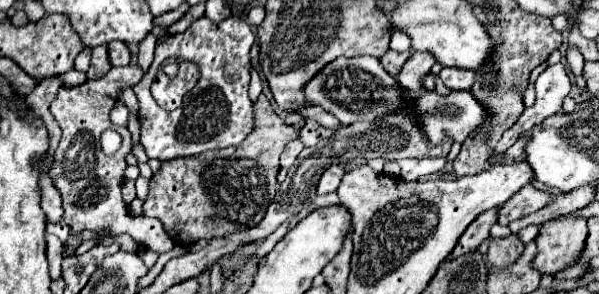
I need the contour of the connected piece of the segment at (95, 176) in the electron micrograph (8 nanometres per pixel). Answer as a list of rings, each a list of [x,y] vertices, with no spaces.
[[[139,65],[113,67],[101,79],[85,81],[75,87],[63,85],[59,89],[57,97],[51,103],[51,115],[59,123],[63,135],[51,167],[51,179],[63,197],[63,211],[65,211],[63,221],[71,227],[71,235],[83,229],[93,229],[97,233],[107,229],[109,235],[129,233],[141,247],[157,253],[169,253],[173,249],[173,241],[165,233],[161,221],[143,215],[141,219],[131,217],[127,203],[121,197],[121,179],[127,169],[125,157],[133,149],[129,131],[121,129],[121,137],[123,137],[121,153],[115,153],[113,157],[107,157],[101,151],[101,143],[99,143],[101,133],[105,129],[113,129],[113,123],[109,121],[109,111],[117,103],[121,91],[135,87],[141,81],[141,77],[143,77],[143,69]]]

